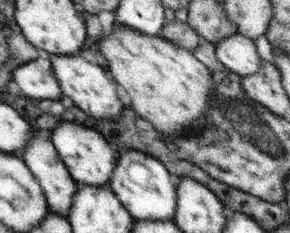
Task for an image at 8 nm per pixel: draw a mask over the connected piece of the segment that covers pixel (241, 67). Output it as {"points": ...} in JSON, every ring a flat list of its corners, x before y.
{"points":[[234,34,224,37,218,43,218,47,215,47,215,56,226,69,244,77,256,73,261,66,261,58,256,51,252,40,243,34]]}

